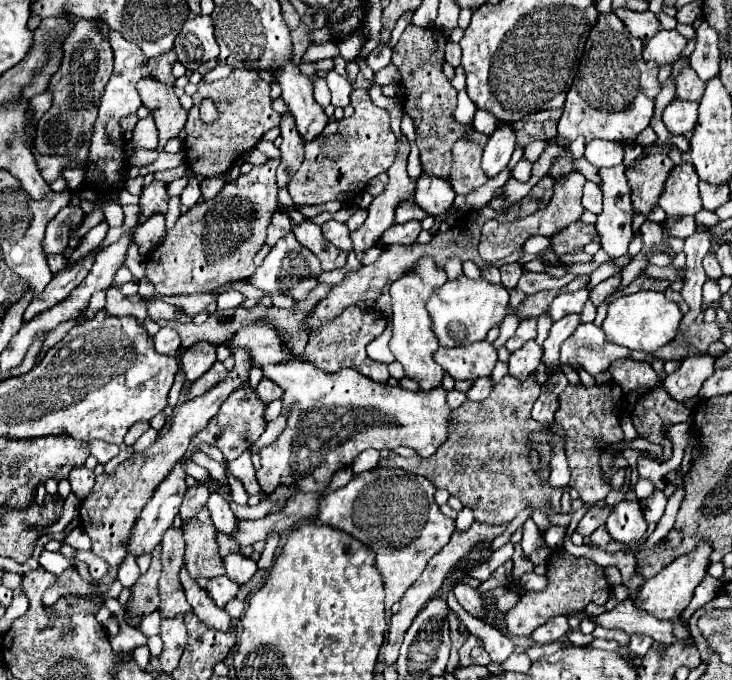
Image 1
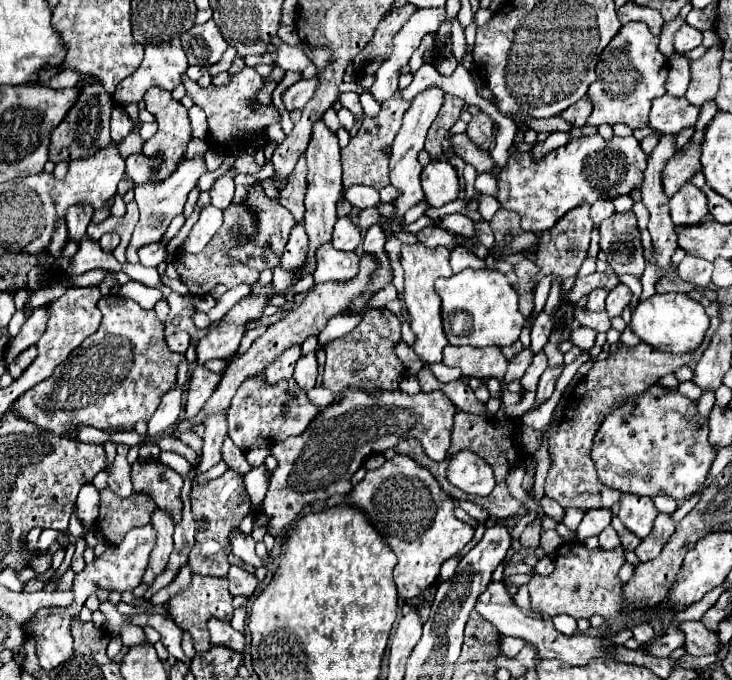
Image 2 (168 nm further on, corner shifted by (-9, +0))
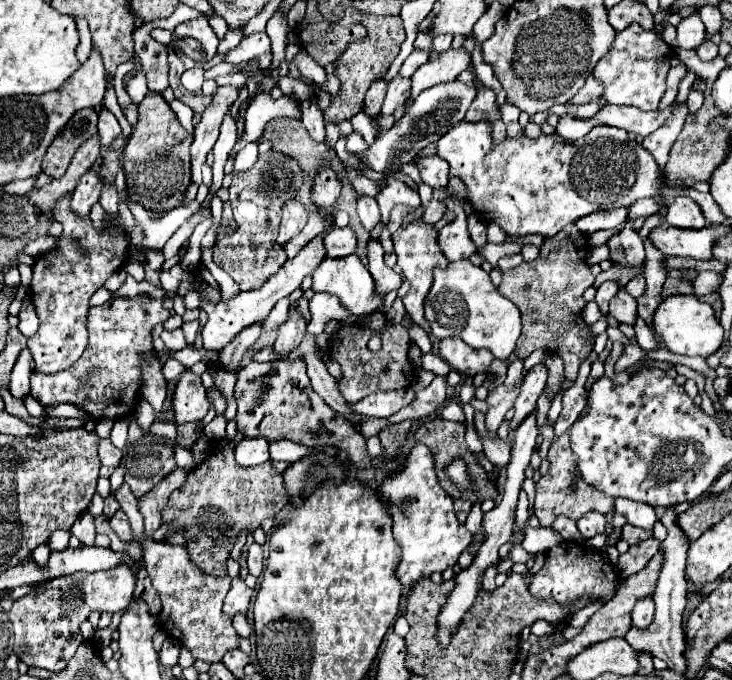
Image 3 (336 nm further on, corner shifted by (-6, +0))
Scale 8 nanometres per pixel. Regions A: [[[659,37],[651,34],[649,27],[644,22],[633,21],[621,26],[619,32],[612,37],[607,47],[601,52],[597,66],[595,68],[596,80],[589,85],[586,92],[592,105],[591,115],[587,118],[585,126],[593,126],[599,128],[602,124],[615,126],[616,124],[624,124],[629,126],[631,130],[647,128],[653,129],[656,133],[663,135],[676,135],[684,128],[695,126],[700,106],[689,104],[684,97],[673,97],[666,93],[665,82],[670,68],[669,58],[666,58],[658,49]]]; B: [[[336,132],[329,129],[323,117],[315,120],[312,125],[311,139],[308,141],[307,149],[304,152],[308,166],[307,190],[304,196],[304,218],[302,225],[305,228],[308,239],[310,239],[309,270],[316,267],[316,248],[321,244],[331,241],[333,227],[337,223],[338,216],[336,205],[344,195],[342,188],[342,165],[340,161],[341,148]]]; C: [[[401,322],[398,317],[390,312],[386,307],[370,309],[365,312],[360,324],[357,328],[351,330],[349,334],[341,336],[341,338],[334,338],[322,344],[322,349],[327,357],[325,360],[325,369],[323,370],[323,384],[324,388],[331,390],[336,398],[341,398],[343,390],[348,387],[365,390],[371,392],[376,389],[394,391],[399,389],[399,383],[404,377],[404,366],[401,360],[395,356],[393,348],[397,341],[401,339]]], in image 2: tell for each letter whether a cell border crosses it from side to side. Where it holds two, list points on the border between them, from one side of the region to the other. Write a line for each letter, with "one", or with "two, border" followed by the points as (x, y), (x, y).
A: two, border (665, 93), (657, 96), (651, 102), (649, 111), (650, 125)
B: one
C: one

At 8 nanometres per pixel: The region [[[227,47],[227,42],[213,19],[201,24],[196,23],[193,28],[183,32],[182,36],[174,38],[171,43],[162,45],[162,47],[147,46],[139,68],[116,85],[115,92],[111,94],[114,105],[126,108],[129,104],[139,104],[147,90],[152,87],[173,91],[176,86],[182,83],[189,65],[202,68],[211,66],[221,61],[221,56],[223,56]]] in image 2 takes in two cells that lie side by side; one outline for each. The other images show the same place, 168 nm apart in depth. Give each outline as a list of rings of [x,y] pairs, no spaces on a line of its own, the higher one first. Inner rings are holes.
[[[213,19],[183,32],[180,36],[183,51],[186,52],[189,65],[206,68],[219,61],[227,50],[227,42]]]
[[[180,37],[174,38],[171,43],[160,46],[147,46],[145,55],[139,68],[135,69],[126,79],[116,85],[112,93],[114,105],[126,108],[129,104],[139,104],[147,90],[152,87],[160,87],[164,90],[173,91],[176,86],[182,83],[184,75],[189,68],[186,52],[183,51]]]

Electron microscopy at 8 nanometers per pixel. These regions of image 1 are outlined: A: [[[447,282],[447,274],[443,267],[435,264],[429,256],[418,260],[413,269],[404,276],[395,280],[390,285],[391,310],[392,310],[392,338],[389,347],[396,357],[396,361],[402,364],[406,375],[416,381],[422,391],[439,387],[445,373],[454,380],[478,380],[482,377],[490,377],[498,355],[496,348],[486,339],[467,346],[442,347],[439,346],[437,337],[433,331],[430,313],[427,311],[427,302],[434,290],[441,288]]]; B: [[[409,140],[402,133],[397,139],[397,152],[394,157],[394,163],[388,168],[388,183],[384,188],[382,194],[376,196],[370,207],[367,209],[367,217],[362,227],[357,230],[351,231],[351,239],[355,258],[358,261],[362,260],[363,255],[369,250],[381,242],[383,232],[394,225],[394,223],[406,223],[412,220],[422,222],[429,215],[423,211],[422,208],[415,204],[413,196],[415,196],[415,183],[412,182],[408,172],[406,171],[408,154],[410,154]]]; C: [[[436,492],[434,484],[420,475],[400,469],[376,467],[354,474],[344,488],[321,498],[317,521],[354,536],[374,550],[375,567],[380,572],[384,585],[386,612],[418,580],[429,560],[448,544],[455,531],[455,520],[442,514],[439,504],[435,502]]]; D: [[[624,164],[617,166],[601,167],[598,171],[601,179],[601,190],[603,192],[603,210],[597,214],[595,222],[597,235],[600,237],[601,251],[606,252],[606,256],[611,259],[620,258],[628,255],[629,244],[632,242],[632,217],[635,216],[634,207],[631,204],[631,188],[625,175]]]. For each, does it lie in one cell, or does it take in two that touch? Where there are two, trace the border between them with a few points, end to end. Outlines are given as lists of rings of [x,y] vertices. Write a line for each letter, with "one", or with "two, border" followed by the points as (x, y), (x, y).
A: two, border (439, 346), (433, 354), (433, 359), (442, 368), (444, 373)
B: two, border (412, 199), (403, 201), (397, 207), (394, 216), (395, 222)
C: one
D: one

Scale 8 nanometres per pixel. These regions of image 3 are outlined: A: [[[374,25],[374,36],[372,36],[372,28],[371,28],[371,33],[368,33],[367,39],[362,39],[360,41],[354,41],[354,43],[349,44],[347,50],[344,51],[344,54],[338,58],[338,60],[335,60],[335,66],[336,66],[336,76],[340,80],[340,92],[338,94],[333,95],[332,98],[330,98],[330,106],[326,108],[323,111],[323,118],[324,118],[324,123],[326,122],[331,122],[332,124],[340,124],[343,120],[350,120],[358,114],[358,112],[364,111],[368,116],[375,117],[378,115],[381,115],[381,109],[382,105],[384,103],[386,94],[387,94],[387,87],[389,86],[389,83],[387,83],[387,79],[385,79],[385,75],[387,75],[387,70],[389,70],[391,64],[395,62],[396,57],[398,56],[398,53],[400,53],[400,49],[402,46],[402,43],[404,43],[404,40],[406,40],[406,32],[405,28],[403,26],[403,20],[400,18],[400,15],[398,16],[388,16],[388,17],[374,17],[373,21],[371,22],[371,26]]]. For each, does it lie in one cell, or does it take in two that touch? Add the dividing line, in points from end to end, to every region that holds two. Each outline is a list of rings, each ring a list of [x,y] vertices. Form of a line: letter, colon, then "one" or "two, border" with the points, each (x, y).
A: two, border (384, 77), (381, 76), (377, 79), (366, 91), (363, 110)

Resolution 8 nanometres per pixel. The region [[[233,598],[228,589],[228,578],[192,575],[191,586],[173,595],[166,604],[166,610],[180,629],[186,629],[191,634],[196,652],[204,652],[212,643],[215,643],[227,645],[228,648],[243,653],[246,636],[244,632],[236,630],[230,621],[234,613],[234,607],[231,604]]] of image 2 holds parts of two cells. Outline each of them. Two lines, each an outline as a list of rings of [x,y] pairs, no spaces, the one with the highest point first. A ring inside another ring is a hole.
[[[192,575],[191,586],[183,592],[173,595],[166,604],[166,610],[180,629],[186,629],[191,634],[195,651],[204,652],[212,644],[207,630],[208,618],[215,617],[223,621],[230,621],[230,617],[234,613],[234,607],[231,604],[233,598],[234,596],[228,589],[228,578]]]
[[[215,617],[208,618],[207,630],[211,643],[227,645],[228,648],[235,649],[236,652],[244,652],[246,636],[244,632],[236,630],[231,621],[223,621]]]

